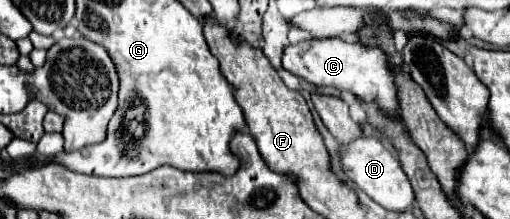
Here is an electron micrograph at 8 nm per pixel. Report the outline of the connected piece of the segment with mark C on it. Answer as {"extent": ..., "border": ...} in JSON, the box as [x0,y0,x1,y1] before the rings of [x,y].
{"extent":[282,37,402,119],"border":[[[340,37],[330,39],[306,39],[296,45],[288,45],[282,55],[282,67],[292,75],[304,79],[312,87],[332,87],[338,91],[348,91],[356,99],[366,103],[376,103],[378,111],[390,119],[402,119],[400,99],[396,85],[396,71],[390,57],[382,47],[364,45],[360,39],[348,43]]]}

